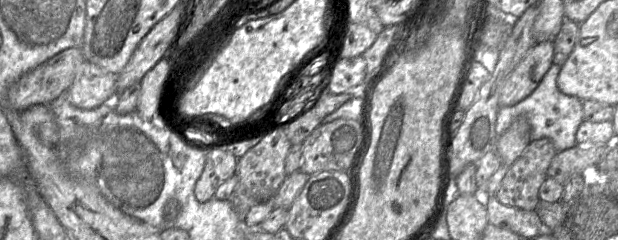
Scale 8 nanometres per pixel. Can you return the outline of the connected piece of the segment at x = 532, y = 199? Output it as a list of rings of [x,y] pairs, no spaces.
[[[551,139],[531,140],[503,178],[495,193],[498,201],[515,208],[535,210],[540,201],[539,189],[556,153]]]

